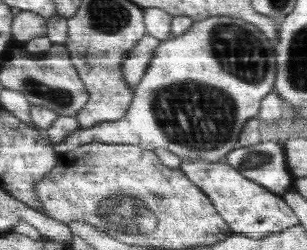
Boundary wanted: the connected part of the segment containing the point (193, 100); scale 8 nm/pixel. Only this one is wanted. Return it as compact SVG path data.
M211 16L194 22L189 32L182 36L183 38L170 36L155 50L141 82L133 87L134 98L127 114L119 120L98 123L90 129L81 128L71 133L65 142L55 144L57 152L66 153L87 144L103 142L136 145L149 150L165 148L177 154L180 159L205 162L219 162L229 155L247 120L257 116L261 100L274 90L278 70L277 52L274 50L276 42L272 42L250 21L229 16Z

